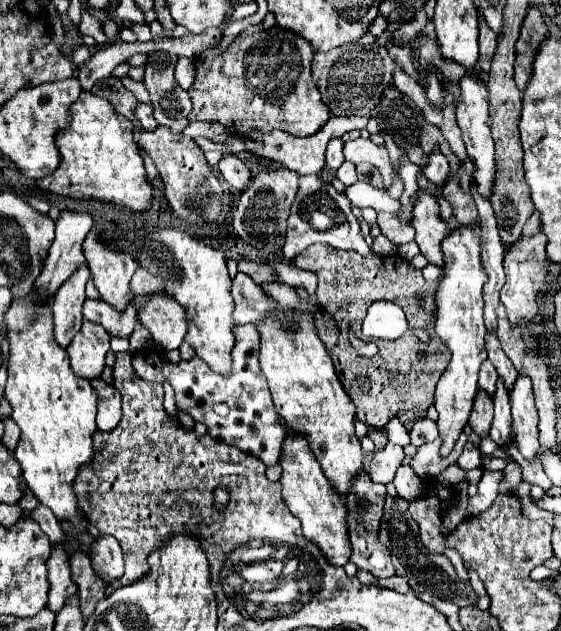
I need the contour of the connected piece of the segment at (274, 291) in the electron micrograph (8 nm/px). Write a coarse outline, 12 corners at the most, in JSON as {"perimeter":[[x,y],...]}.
{"perimeter":[[283,282],[261,284],[283,308],[315,312],[315,306],[297,296],[295,288]]}

